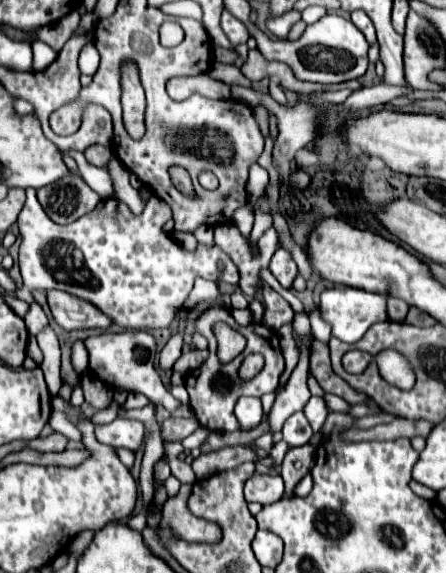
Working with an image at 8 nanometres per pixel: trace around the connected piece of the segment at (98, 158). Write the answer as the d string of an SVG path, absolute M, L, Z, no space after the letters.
M93 145L93 147L87 147L85 157L95 167L107 167L107 163L111 159L111 149L109 147L101 147L101 145Z

